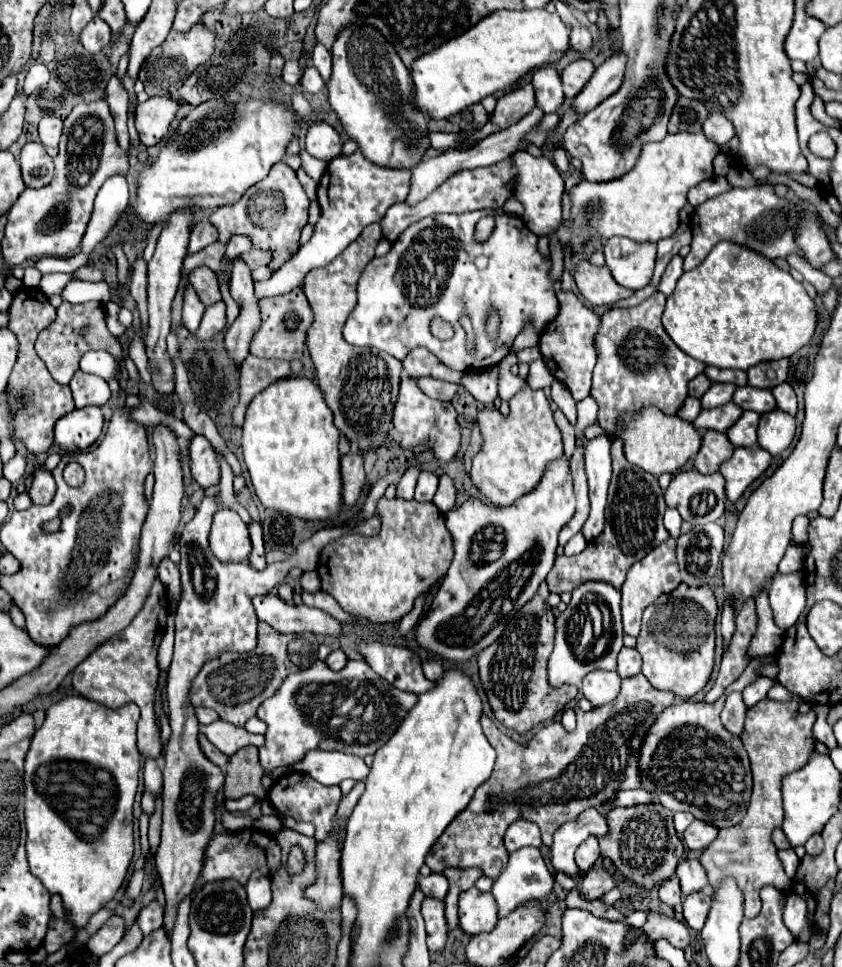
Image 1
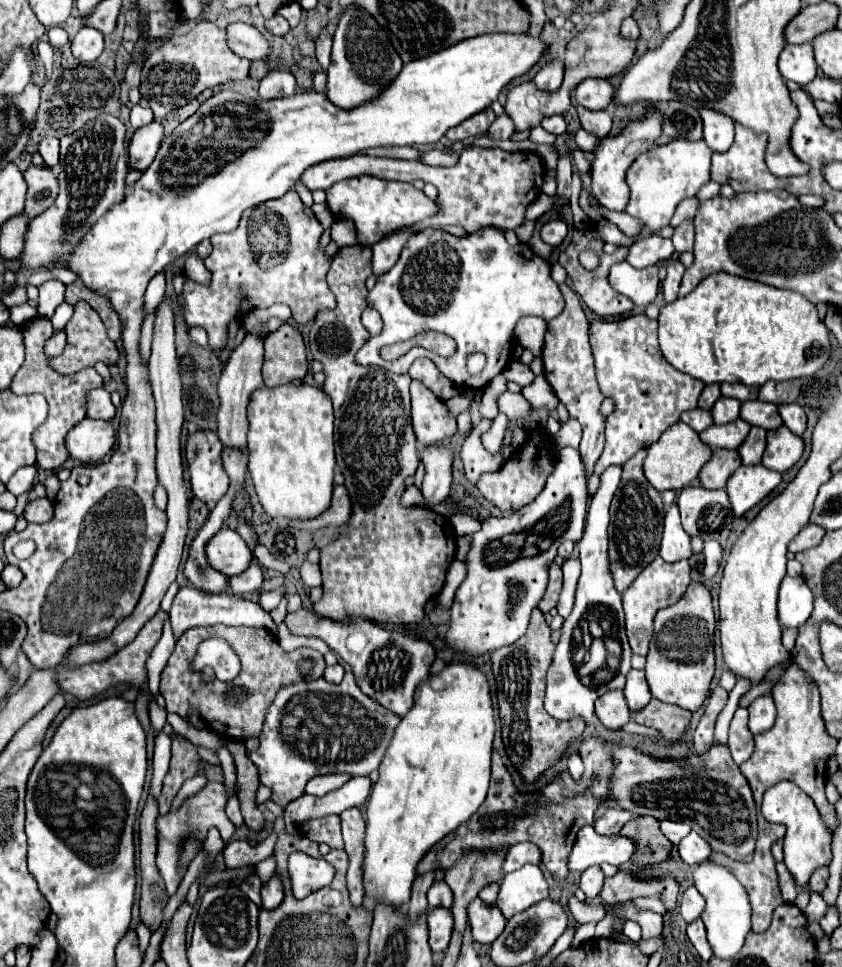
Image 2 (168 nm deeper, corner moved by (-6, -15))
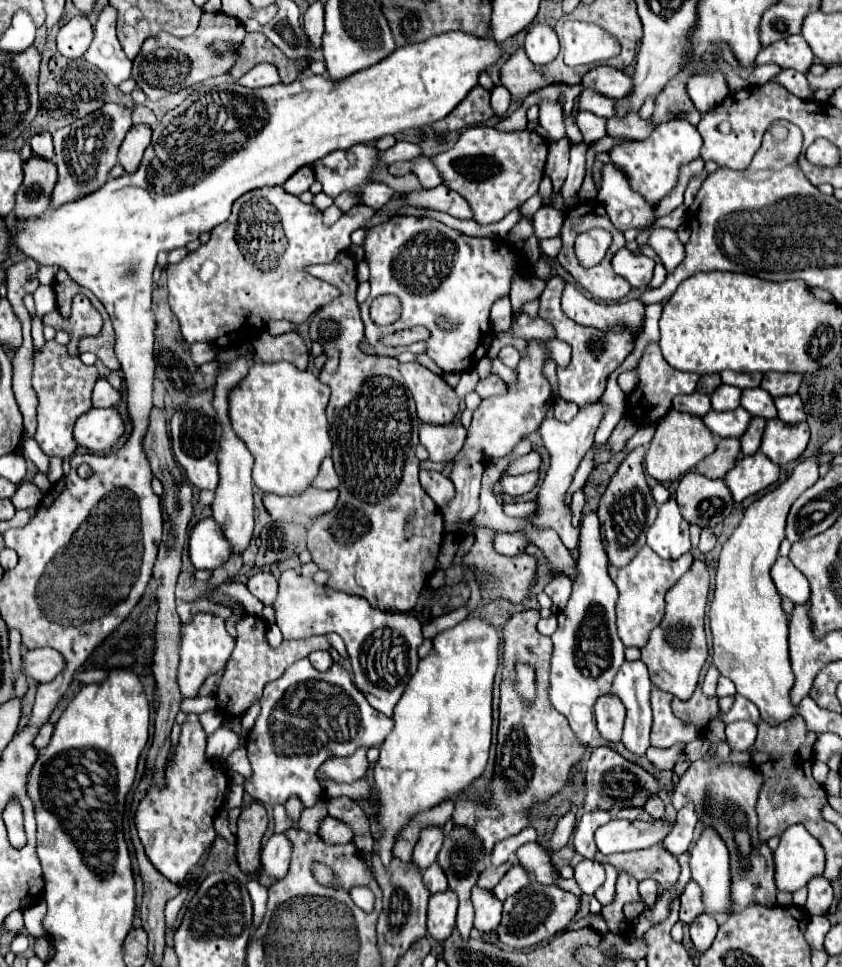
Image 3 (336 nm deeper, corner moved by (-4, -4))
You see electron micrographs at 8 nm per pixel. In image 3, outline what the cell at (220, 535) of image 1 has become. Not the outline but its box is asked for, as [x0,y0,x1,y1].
[188,519,230,571]

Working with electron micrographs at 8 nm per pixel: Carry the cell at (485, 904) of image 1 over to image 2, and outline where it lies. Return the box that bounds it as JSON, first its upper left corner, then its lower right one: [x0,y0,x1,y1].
[468,898,506,944]

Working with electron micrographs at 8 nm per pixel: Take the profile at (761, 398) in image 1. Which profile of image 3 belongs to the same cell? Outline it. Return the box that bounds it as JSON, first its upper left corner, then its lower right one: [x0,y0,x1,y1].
[742,387,776,419]

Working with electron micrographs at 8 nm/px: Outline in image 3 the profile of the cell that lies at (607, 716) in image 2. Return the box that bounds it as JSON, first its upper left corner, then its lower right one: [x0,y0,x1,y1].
[596,695,626,743]

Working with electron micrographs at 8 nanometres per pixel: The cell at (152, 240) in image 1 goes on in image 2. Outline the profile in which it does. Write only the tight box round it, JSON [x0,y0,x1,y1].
[144,272,164,316]

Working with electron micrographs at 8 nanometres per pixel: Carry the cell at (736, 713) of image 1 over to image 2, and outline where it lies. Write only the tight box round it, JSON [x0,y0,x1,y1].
[728,708,754,764]

